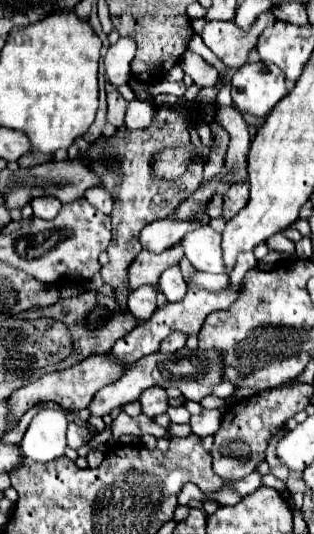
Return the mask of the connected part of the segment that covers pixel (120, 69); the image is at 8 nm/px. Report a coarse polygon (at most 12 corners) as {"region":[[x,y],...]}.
{"region":[[121,37],[103,63],[107,81],[129,83],[135,41]]}

